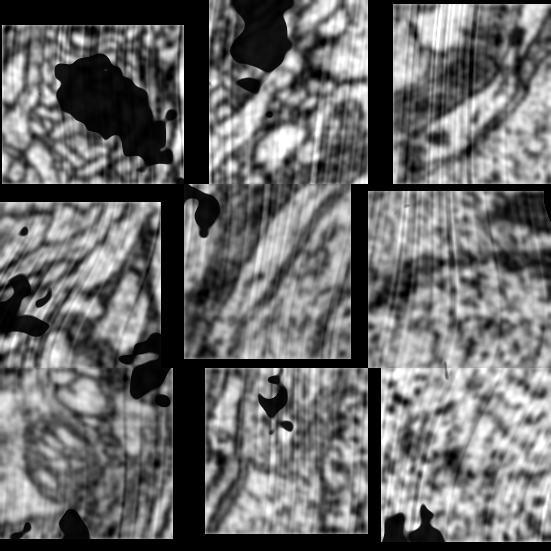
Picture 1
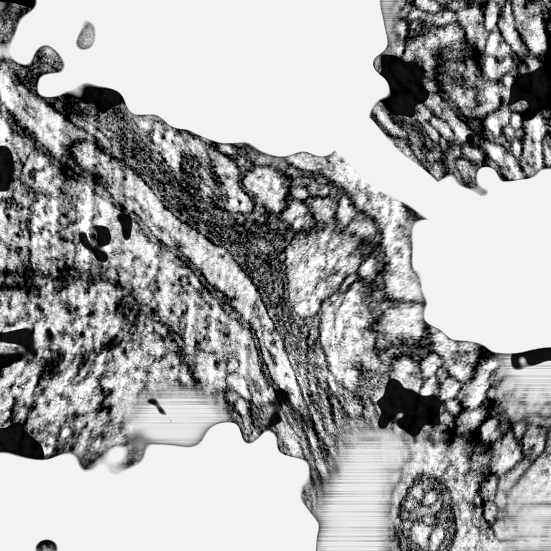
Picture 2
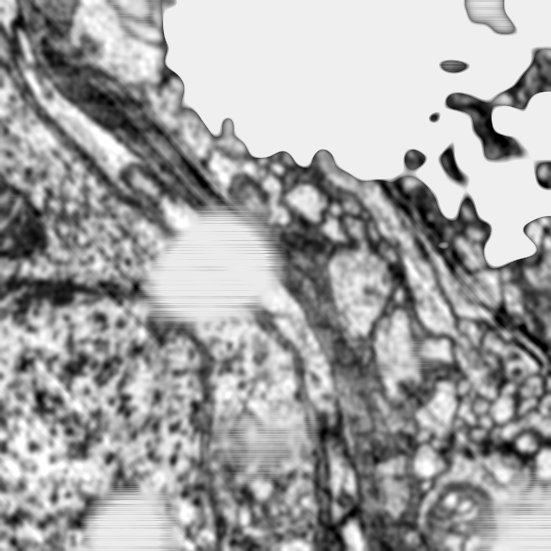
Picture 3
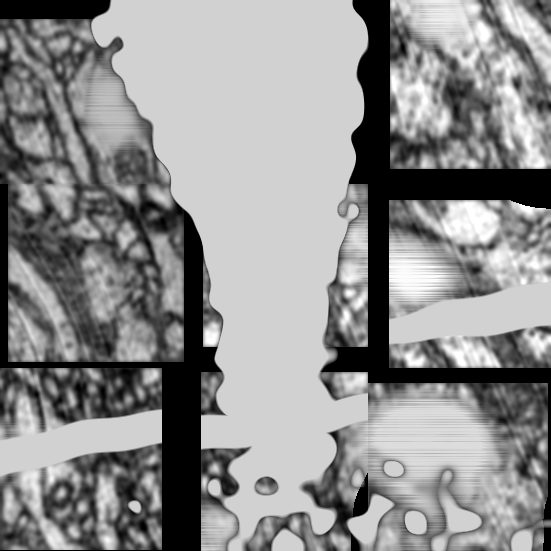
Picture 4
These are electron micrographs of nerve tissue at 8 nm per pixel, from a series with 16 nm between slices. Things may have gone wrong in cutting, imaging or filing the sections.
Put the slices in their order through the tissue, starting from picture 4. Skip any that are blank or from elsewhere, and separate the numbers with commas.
4, 2, 3, 1

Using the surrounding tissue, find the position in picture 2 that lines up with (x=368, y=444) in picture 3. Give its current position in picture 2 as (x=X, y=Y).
(x=334, y=427)

